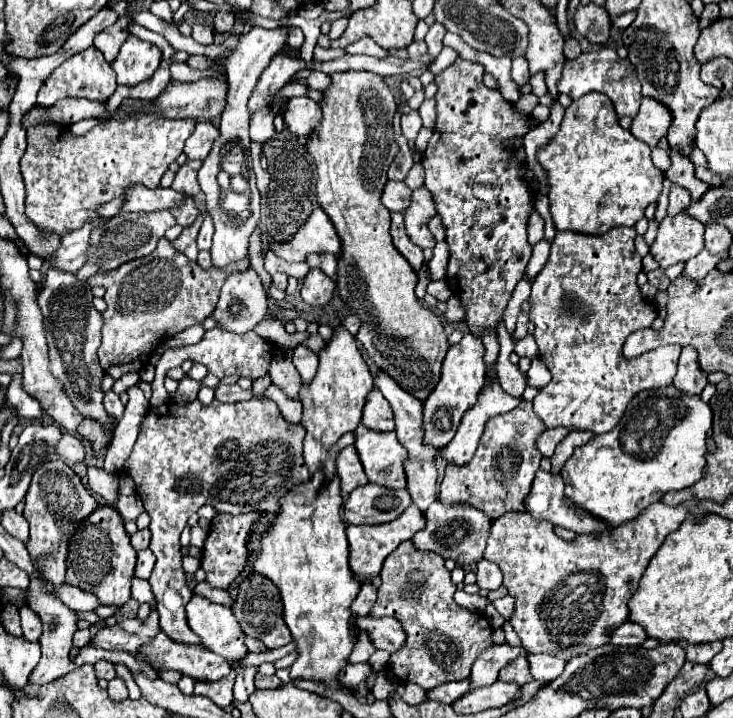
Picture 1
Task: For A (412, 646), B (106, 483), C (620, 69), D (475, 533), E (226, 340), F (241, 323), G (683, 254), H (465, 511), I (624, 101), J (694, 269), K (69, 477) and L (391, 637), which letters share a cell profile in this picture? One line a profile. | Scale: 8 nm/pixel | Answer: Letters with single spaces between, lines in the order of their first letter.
A
B
C I
D H
E
F
G
J
K
L

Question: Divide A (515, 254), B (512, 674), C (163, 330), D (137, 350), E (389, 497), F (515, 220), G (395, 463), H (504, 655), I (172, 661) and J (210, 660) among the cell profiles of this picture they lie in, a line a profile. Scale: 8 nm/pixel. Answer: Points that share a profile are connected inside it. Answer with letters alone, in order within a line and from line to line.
A F
B
C D
E
G
H
I J

